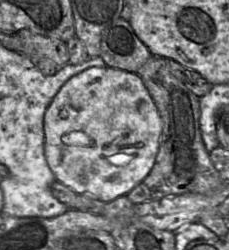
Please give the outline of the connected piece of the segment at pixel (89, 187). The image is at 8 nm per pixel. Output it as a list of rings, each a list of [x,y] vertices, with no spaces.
[[[108,66],[90,67],[68,79],[54,96],[44,114],[44,155],[46,162],[57,181],[64,184],[77,194],[110,202],[120,196],[127,195],[135,186],[143,181],[150,173],[159,150],[162,121],[157,106],[142,79],[137,73],[131,73]]]

